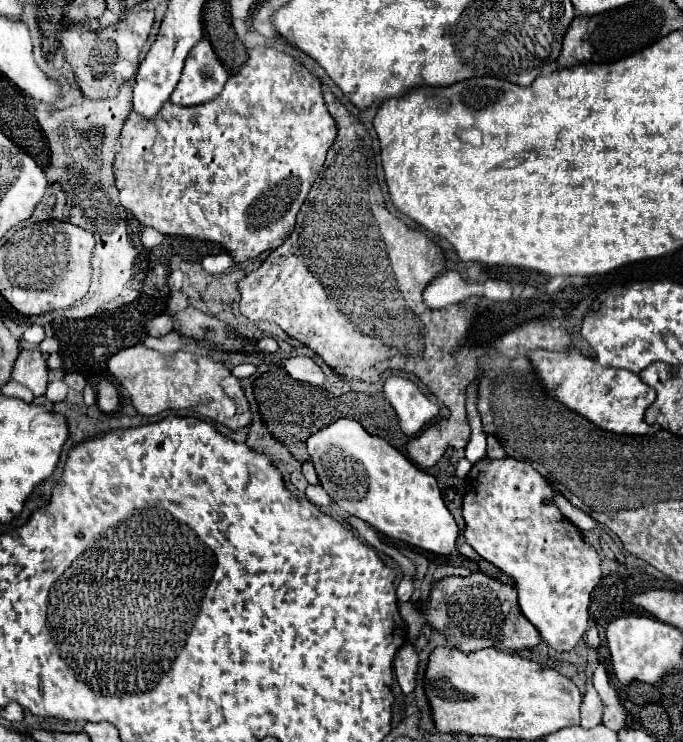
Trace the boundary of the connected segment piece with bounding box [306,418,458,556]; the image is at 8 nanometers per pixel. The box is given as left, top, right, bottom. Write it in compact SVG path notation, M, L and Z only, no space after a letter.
M340 418L306 440L316 474L330 498L388 538L402 540L426 552L448 556L456 548L458 526L448 512L436 478L414 466L384 438L368 434L360 422Z

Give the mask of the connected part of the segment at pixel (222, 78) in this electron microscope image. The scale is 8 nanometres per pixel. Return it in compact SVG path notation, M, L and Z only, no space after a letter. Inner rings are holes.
M208 38L190 50L182 78L174 88L170 100L180 106L196 106L212 100L226 84L229 73L216 58Z

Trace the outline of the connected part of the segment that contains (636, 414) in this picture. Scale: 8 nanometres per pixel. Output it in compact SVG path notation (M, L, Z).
M576 348L568 352L552 352L552 350L534 350L530 356L532 364L536 364L536 372L540 372L540 382L548 390L550 396L568 404L574 412L582 412L584 418L592 420L596 426L606 428L616 434L654 434L660 428L650 426L644 420L644 412L656 400L656 392L644 384L636 374L624 368L604 368L596 360L584 358Z

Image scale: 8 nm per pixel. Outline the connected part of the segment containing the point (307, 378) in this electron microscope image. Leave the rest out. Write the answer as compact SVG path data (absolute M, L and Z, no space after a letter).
M290 356L290 358L280 358L274 362L282 370L286 370L294 380L306 382L312 386L322 386L324 384L324 374L320 366L308 358L308 356Z

